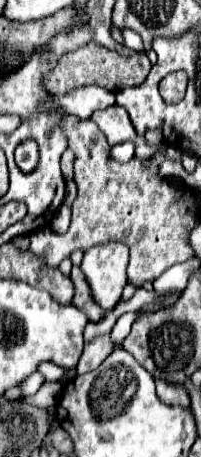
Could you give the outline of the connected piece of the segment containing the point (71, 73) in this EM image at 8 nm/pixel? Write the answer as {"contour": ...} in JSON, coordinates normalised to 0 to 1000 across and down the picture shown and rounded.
{"contour":[[[428,94],[368,112],[318,116],[289,129],[279,147],[219,164],[219,190],[239,204],[289,204],[289,208],[338,204],[348,195],[378,195],[378,190],[418,190],[418,186],[498,186],[577,204],[577,199],[607,199],[617,190],[677,190],[716,182],[746,160],[746,147],[756,138],[726,120],[617,120],[567,107],[507,103],[488,94]]]}

